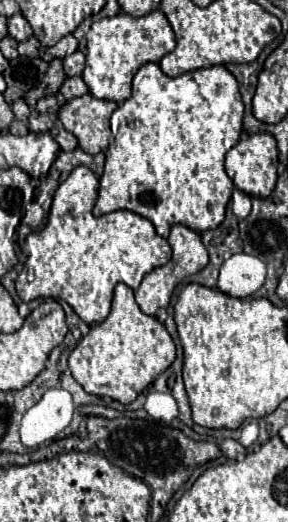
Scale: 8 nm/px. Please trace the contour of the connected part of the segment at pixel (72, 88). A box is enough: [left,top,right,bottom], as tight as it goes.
[59,76,89,100]

